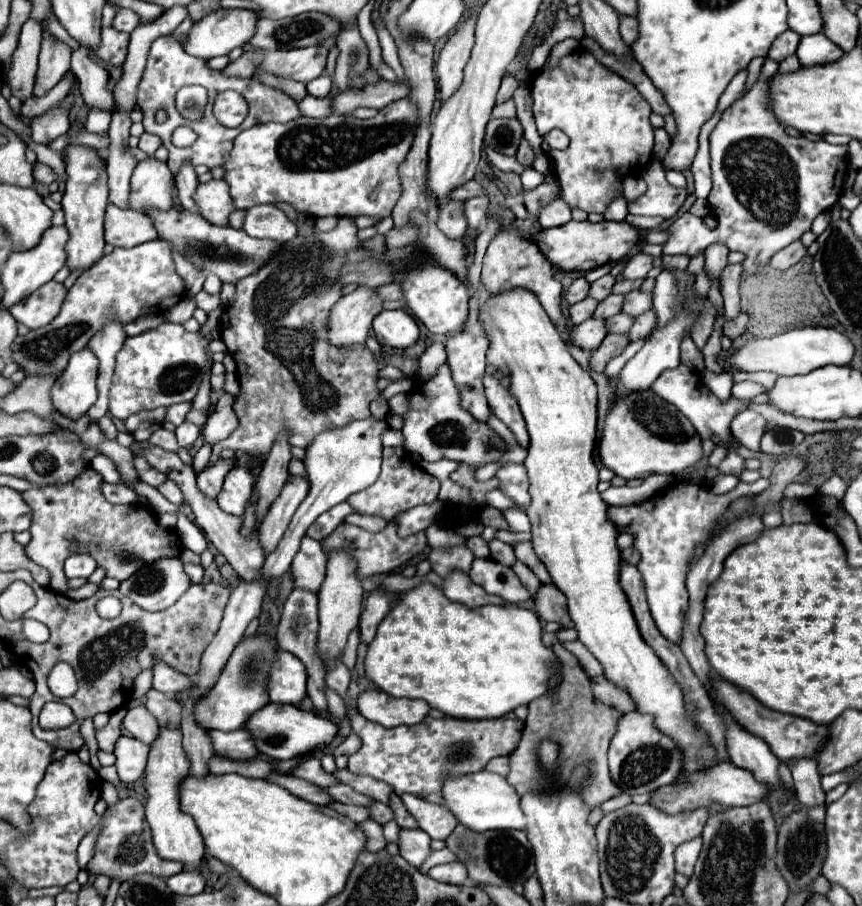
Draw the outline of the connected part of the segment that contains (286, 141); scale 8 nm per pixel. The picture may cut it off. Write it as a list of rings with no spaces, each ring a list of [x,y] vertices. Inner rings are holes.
[[[401,98],[391,102],[375,118],[361,120],[355,116],[341,116],[331,114],[327,118],[307,118],[301,116],[287,124],[265,122],[255,124],[249,130],[243,130],[233,144],[231,158],[225,162],[225,176],[223,180],[229,184],[229,194],[233,198],[235,208],[247,210],[257,204],[277,204],[287,202],[297,212],[305,212],[309,216],[391,216],[395,202],[401,196],[401,182],[399,182],[399,164],[405,160],[413,136],[417,128],[417,108],[407,100]],[[377,190],[379,194],[371,200],[371,192]]]

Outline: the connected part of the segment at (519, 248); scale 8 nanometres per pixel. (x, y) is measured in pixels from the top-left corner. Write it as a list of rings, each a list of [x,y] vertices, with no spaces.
[[[511,224],[511,226],[503,226],[495,234],[495,238],[489,242],[485,258],[483,258],[481,280],[483,280],[489,294],[497,294],[499,290],[509,290],[509,288],[515,288],[515,286],[523,286],[523,288],[535,292],[541,306],[545,308],[545,312],[553,320],[553,324],[557,328],[565,328],[567,320],[563,318],[561,308],[559,308],[561,284],[553,278],[551,270],[553,270],[551,262],[545,258],[545,254],[539,250],[539,246],[535,242],[531,242],[531,240],[521,238],[519,230]]]

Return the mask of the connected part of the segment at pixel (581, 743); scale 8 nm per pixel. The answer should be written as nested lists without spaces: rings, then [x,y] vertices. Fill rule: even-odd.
[[[559,642],[553,644],[553,652],[561,664],[561,686],[557,686],[553,692],[529,704],[529,726],[525,720],[523,738],[517,750],[509,754],[511,770],[507,774],[507,782],[515,788],[519,796],[523,796],[525,792],[535,792],[539,790],[539,786],[545,786],[545,784],[553,786],[557,778],[561,782],[567,782],[569,788],[577,790],[585,798],[589,808],[597,808],[605,800],[619,794],[619,788],[611,782],[611,776],[609,776],[607,748],[615,734],[617,718],[621,718],[621,714],[609,706],[603,706],[591,696],[589,676],[571,652],[567,652]],[[541,738],[561,744],[559,768],[551,776],[543,774],[537,764],[537,746]]]

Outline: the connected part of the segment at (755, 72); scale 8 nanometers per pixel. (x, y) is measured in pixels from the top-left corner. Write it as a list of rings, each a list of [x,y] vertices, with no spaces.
[[[762,57],[754,58],[749,63],[749,65],[747,67],[749,77],[745,84],[745,93],[749,90],[749,88],[751,88],[751,83],[754,83],[757,80],[757,78],[761,72],[761,67],[762,67],[763,63],[764,63],[764,58],[762,58]]]

